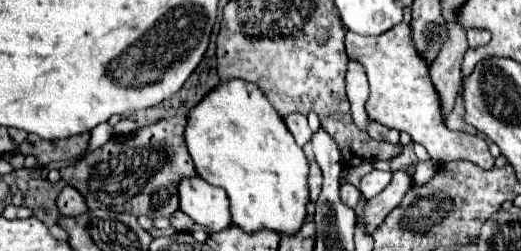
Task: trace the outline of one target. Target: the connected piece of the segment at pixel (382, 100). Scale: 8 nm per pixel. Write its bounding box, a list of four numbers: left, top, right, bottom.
[346,24,494,170]

